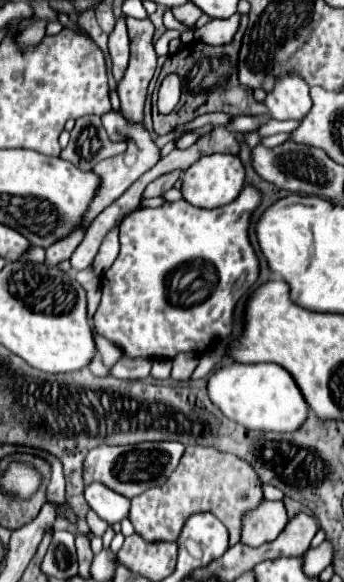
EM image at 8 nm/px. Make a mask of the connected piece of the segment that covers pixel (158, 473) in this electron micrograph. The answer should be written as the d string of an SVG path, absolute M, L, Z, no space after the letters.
M175 441L161 443L139 443L139 445L99 445L91 449L83 461L83 479L85 483L99 481L119 495L133 499L151 487L163 485L169 475L179 465L179 459L185 451L185 445Z

